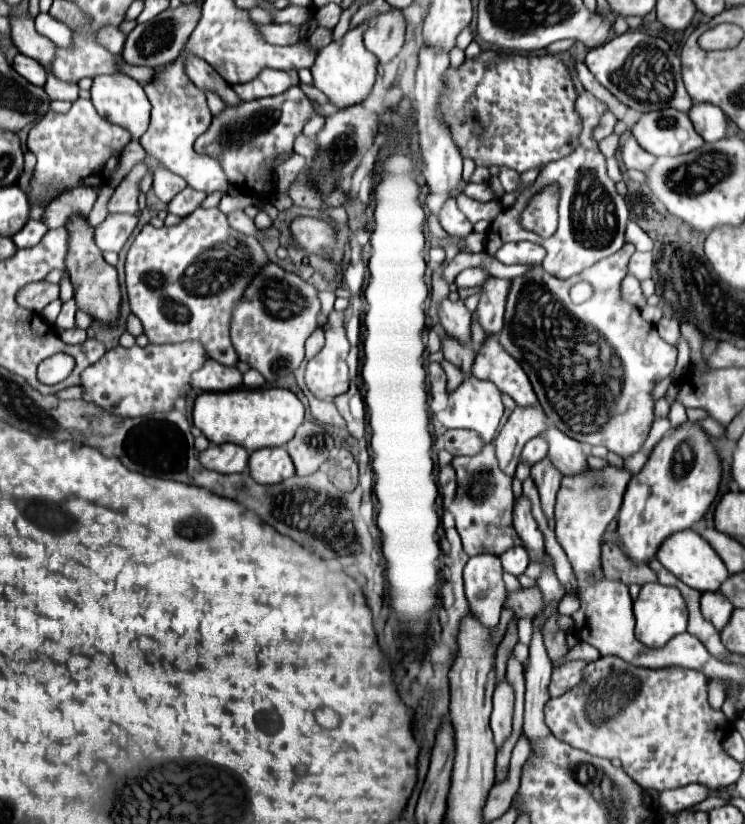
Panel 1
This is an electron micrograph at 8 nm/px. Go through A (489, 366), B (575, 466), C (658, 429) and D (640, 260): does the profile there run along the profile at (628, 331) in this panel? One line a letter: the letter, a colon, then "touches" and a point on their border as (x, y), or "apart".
A: touches (521, 367)
B: touches (568, 435)
C: touches (648, 434)
D: touches (628, 263)

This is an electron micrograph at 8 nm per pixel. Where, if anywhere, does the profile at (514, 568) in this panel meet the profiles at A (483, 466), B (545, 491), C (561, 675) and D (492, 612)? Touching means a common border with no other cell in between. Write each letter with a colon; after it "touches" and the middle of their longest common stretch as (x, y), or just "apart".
A: touches (510, 547)
B: apart
C: apart
D: touches (501, 564)

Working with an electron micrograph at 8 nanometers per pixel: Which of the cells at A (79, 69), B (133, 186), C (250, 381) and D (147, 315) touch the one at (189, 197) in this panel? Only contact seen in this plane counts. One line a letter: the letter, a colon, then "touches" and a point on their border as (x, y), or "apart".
A: apart
B: apart
C: apart
D: touches (190, 213)

